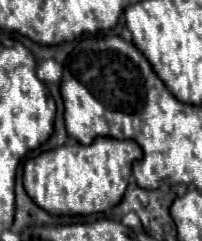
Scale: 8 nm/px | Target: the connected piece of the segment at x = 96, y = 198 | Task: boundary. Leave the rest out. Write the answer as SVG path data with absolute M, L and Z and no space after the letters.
M98 136L92 144L64 144L24 162L24 188L44 210L54 214L94 214L118 204L128 186L132 162L142 158L142 148L134 140Z

